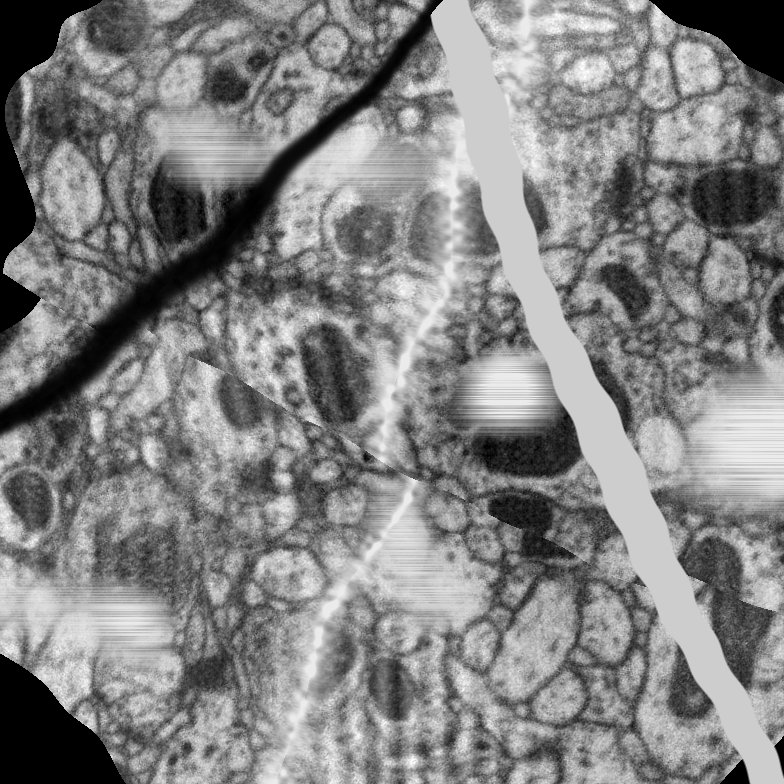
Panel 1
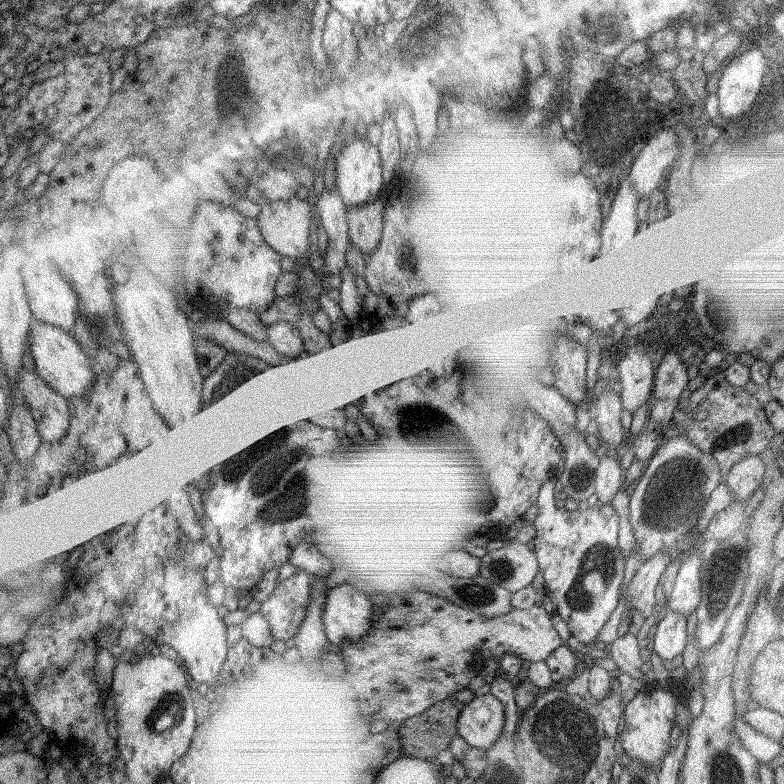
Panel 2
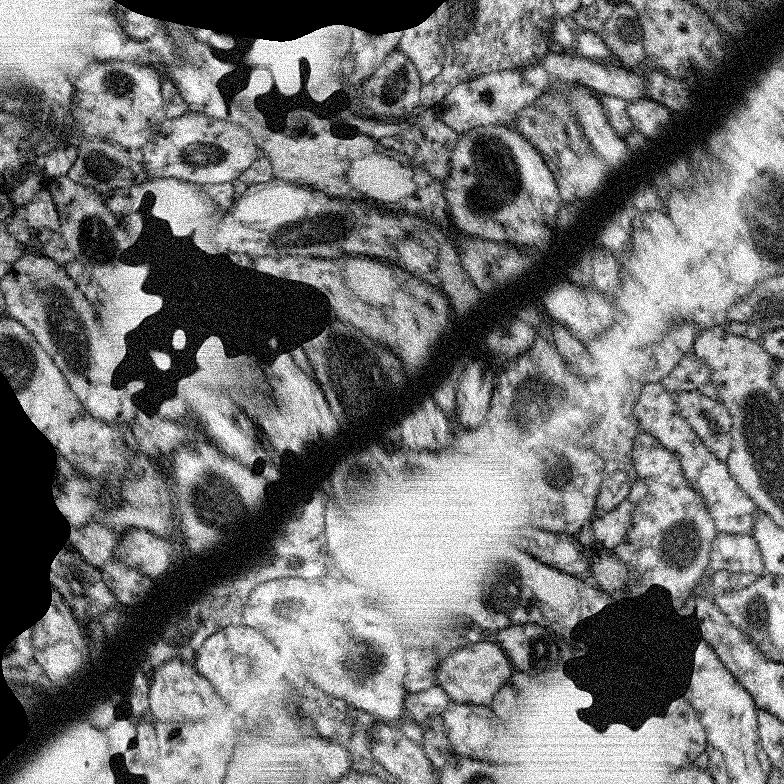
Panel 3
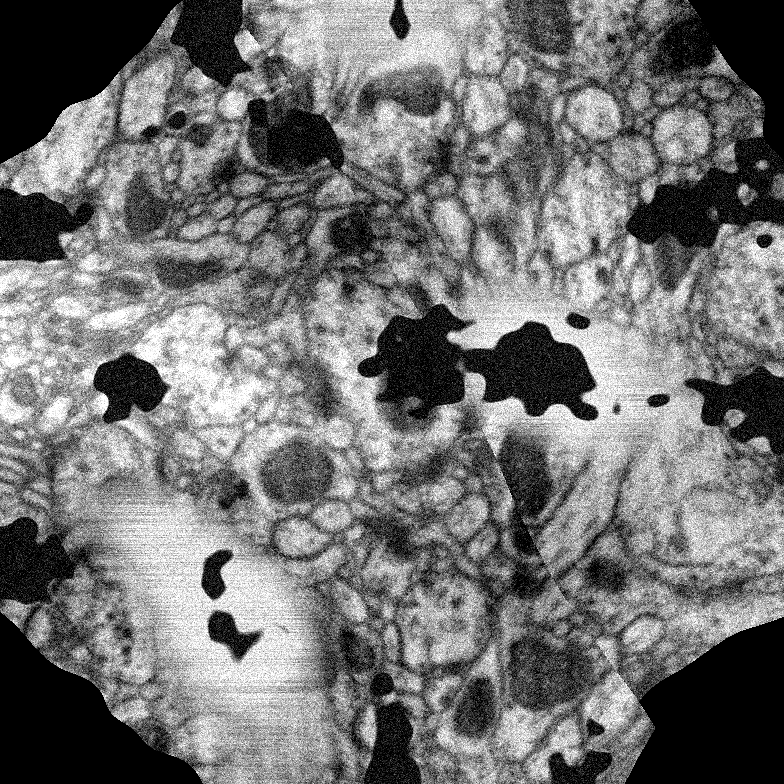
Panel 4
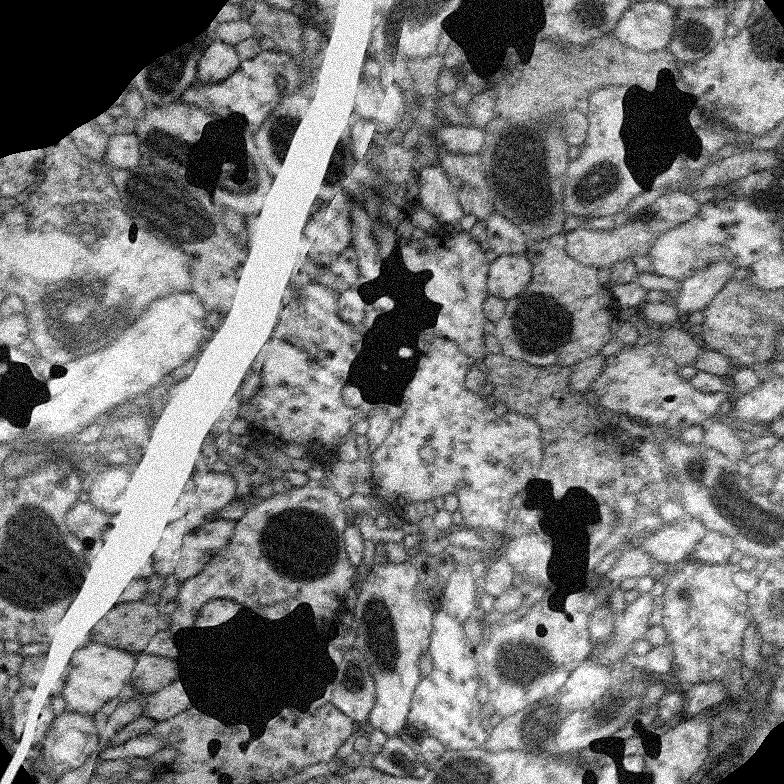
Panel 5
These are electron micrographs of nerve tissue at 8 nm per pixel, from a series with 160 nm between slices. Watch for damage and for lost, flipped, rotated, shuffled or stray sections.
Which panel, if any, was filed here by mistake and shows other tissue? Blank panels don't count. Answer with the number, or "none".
3

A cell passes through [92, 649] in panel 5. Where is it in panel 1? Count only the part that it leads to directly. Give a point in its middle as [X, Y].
[696, 66]

